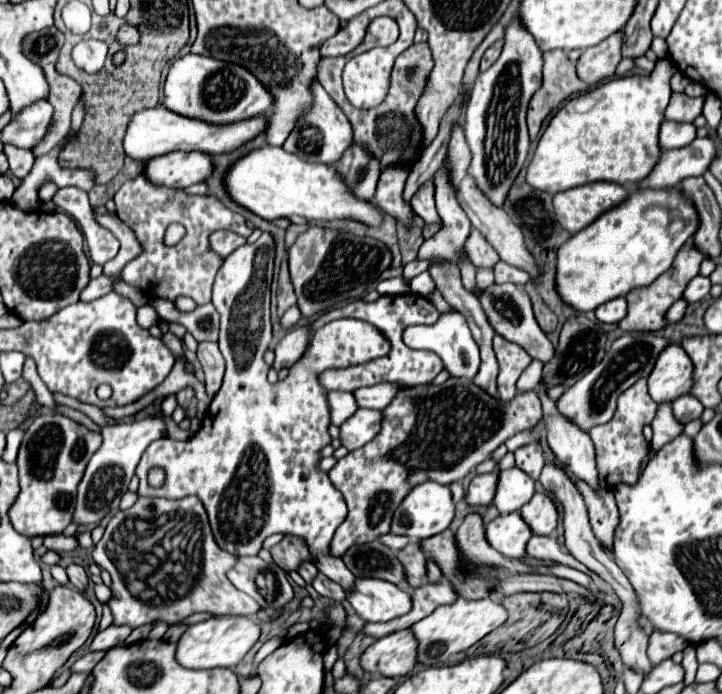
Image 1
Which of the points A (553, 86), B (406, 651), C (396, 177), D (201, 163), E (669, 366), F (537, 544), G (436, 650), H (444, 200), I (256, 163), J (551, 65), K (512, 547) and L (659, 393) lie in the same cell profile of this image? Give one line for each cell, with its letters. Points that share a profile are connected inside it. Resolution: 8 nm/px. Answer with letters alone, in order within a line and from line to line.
A J
B
C
D
E L
F
G
H
I
K

